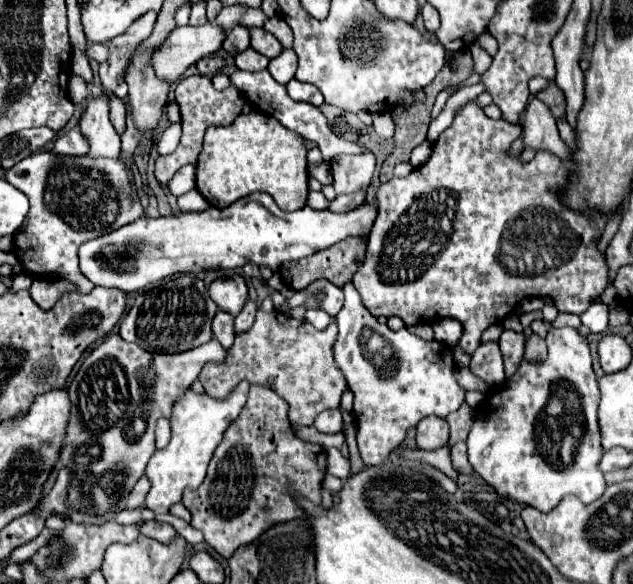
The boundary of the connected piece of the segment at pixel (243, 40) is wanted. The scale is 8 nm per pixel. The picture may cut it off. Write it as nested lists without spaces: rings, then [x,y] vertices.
[[[235,26],[235,28],[227,34],[227,38],[225,38],[225,42],[223,42],[223,50],[225,50],[227,54],[231,54],[231,56],[237,56],[237,54],[243,52],[247,46],[249,46],[249,30],[247,30],[245,26]]]

